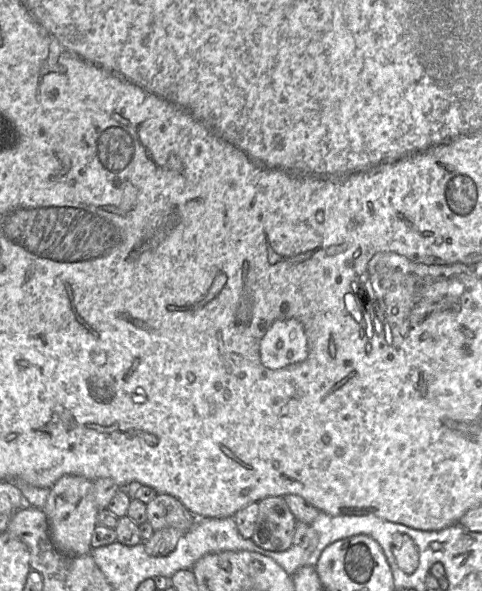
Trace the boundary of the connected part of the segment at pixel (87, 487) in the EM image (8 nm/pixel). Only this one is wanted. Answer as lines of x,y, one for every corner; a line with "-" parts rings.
78,475
62,476
51,487
42,510
47,516
51,541
60,553
78,557
91,552
91,538
99,512
95,503
93,480

